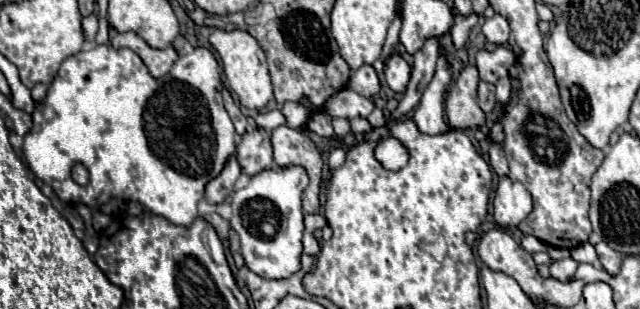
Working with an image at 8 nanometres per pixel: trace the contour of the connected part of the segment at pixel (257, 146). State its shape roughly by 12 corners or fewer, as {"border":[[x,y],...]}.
{"border":[[262,128],[246,132],[236,158],[246,176],[274,166]]}

